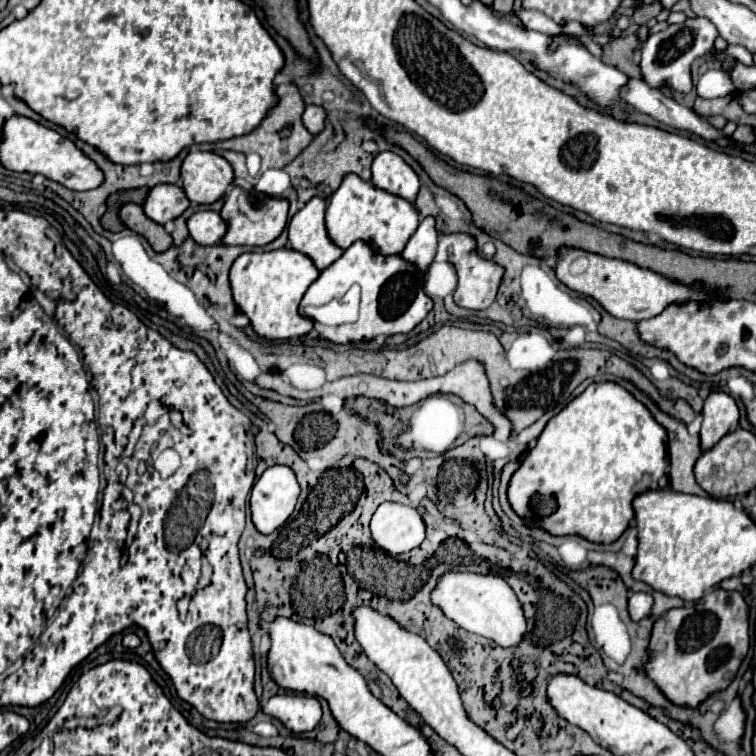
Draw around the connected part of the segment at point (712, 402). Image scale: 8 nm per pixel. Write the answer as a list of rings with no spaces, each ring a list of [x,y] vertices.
[[[711,392],[703,406],[701,424],[701,450],[711,450],[723,436],[737,430],[739,408],[735,400],[725,392]]]

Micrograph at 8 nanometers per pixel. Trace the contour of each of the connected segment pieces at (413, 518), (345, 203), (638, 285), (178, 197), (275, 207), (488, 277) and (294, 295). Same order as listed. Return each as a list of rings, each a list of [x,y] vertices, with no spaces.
[[[383,502],[375,510],[369,528],[373,544],[391,556],[417,548],[425,538],[419,512],[399,502]]]
[[[345,176],[337,192],[327,202],[325,226],[333,244],[343,250],[349,248],[349,244],[353,242],[363,240],[367,244],[373,244],[375,252],[383,256],[393,256],[401,254],[407,240],[417,230],[419,214],[413,204],[407,204],[407,200],[377,190],[371,182],[365,182],[359,176]]]
[[[559,248],[555,276],[571,290],[585,294],[597,300],[611,316],[625,320],[645,320],[657,316],[671,302],[687,302],[687,300],[709,300],[719,298],[717,294],[701,292],[701,286],[681,286],[671,284],[671,280],[663,280],[663,276],[655,276],[655,272],[647,272],[643,268],[635,268],[635,264],[627,264],[625,260],[611,260],[607,256],[599,256],[593,252],[583,252],[579,248]]]
[[[157,184],[149,190],[143,212],[147,218],[151,218],[157,224],[165,224],[169,220],[175,220],[185,212],[189,206],[189,200],[181,186],[177,184]]]
[[[239,188],[227,194],[221,208],[221,218],[229,220],[227,234],[223,236],[225,246],[265,246],[273,242],[287,224],[287,200],[269,198],[269,212],[261,218],[249,218],[239,210]]]
[[[447,234],[439,238],[439,248],[437,248],[437,256],[435,260],[445,260],[445,262],[453,262],[457,276],[459,276],[459,284],[455,290],[455,304],[469,308],[469,310],[481,310],[487,308],[497,294],[501,276],[503,276],[503,268],[499,268],[497,264],[481,258],[475,252],[475,240],[467,234]]]
[[[281,248],[261,254],[241,254],[231,266],[229,282],[239,312],[249,318],[249,324],[257,336],[267,340],[289,340],[305,336],[313,328],[313,320],[301,318],[297,308],[305,290],[317,280],[317,276],[319,270],[309,256],[291,248]]]

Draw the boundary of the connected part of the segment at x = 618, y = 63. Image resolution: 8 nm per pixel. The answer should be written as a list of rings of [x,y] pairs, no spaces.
[[[619,38],[619,40],[603,46],[603,50],[605,50],[603,62],[619,68],[625,74],[631,74],[633,78],[641,78],[641,68],[633,62],[633,54],[639,48],[641,48],[641,42],[637,38]]]

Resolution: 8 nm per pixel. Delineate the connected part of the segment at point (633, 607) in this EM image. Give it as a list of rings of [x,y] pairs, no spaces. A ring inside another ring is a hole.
[[[633,592],[629,596],[629,616],[633,622],[639,622],[641,618],[649,616],[653,606],[653,596],[645,592]]]

